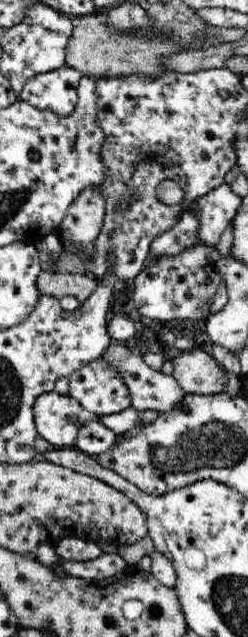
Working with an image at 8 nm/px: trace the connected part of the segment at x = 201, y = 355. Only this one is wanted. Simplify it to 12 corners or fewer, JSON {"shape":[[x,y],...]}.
{"shape":[[168,352],[184,393],[224,392],[227,375],[209,354]]}

